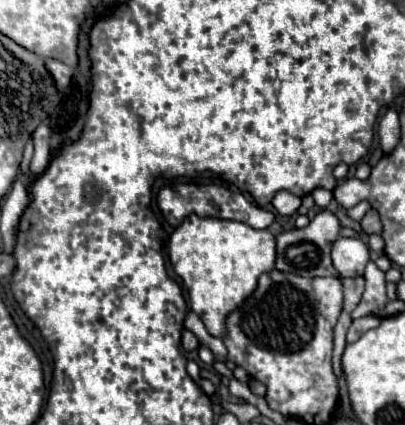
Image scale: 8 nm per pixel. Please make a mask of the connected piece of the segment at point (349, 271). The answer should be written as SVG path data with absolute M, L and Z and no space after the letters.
M337 238L331 248L331 260L341 278L361 276L369 262L369 248L359 238Z

